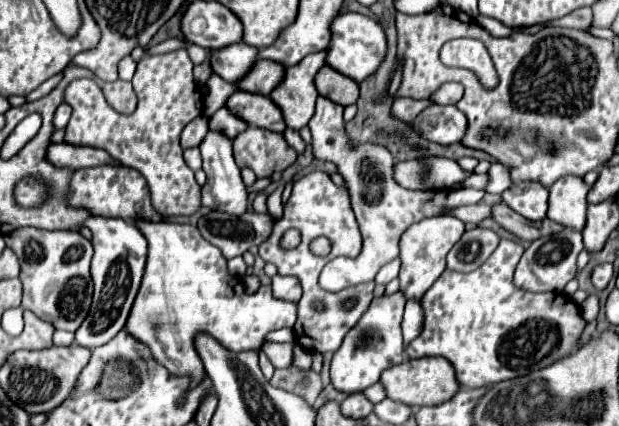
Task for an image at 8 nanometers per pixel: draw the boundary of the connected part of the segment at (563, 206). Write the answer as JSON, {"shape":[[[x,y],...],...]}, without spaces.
{"shape":[[[579,176],[559,178],[549,188],[547,218],[567,228],[583,230],[585,210],[587,210],[587,192],[589,192],[589,186]]]}

